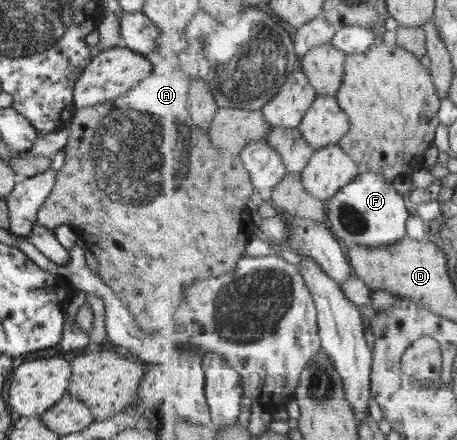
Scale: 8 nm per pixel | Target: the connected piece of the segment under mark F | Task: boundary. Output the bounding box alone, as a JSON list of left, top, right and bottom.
[326,172,411,246]

